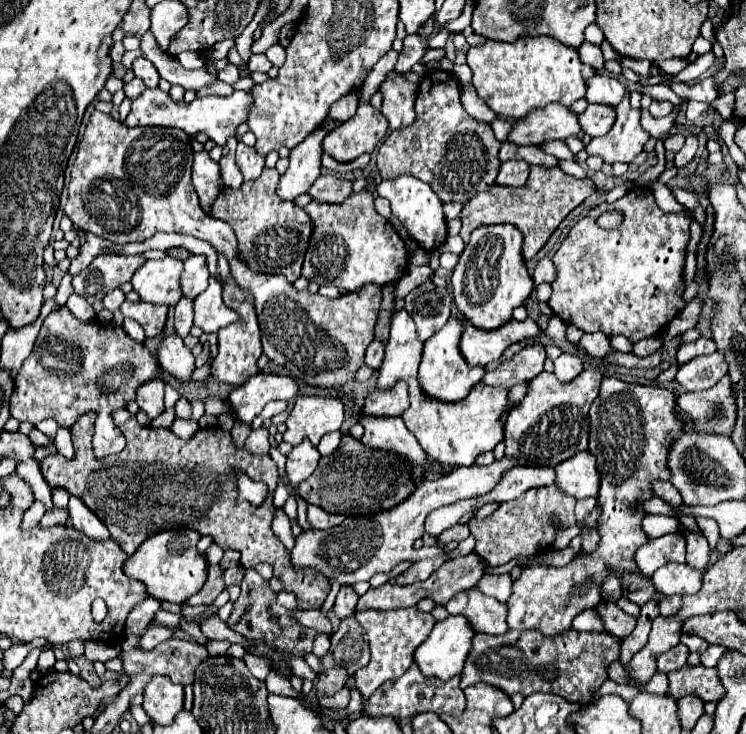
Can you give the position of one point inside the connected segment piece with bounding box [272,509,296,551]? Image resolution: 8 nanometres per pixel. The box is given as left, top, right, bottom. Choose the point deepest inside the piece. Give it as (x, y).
(281, 525)

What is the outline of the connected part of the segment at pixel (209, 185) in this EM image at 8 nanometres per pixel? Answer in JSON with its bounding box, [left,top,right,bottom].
[192,151,222,213]

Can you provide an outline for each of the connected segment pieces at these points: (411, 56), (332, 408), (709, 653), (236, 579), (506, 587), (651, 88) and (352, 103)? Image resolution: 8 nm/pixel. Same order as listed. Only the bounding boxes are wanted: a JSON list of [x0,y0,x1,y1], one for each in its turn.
[[394,35,428,73],[284,397,344,447],[700,645,726,668],[224,567,244,587],[476,575,512,603],[638,85,683,106],[326,89,360,123]]

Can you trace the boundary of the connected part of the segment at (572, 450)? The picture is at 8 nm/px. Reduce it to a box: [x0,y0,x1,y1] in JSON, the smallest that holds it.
[506,369,602,467]

